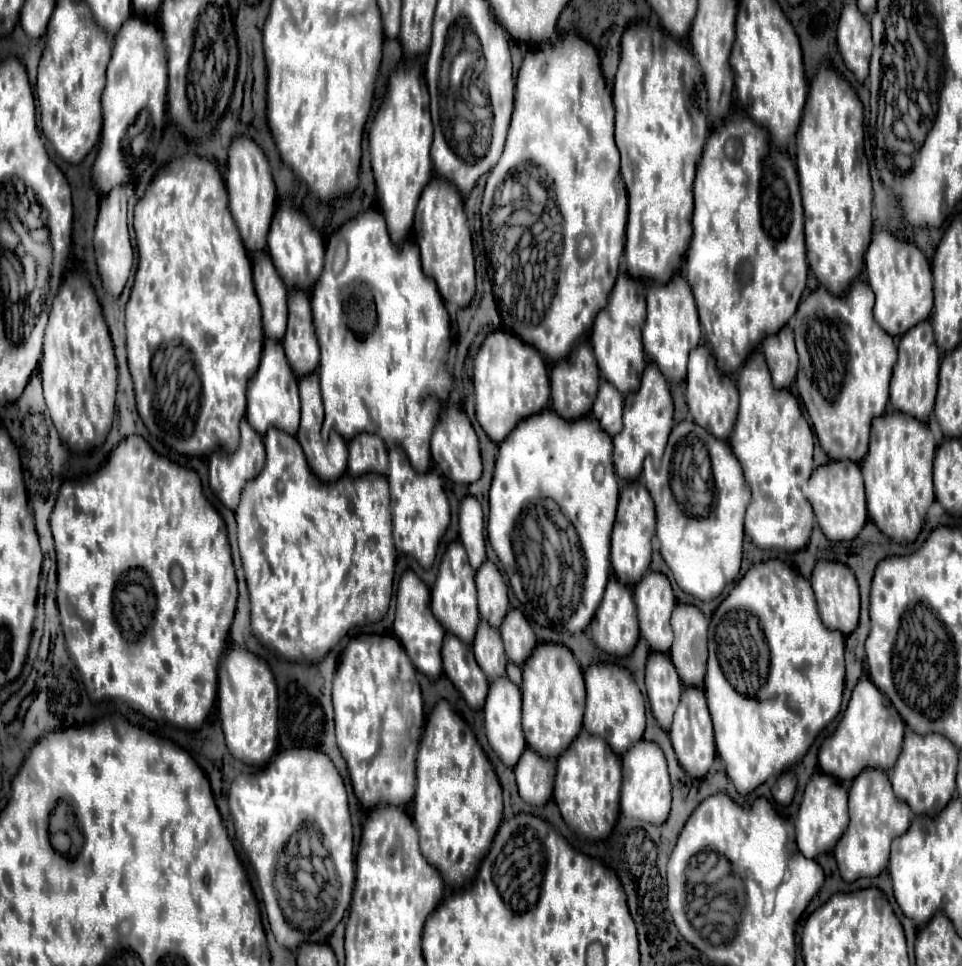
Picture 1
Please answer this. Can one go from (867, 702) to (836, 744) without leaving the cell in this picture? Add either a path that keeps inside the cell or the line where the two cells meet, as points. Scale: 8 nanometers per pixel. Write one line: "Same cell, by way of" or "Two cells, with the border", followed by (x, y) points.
Same cell, by way of (864, 723), (842, 728)

